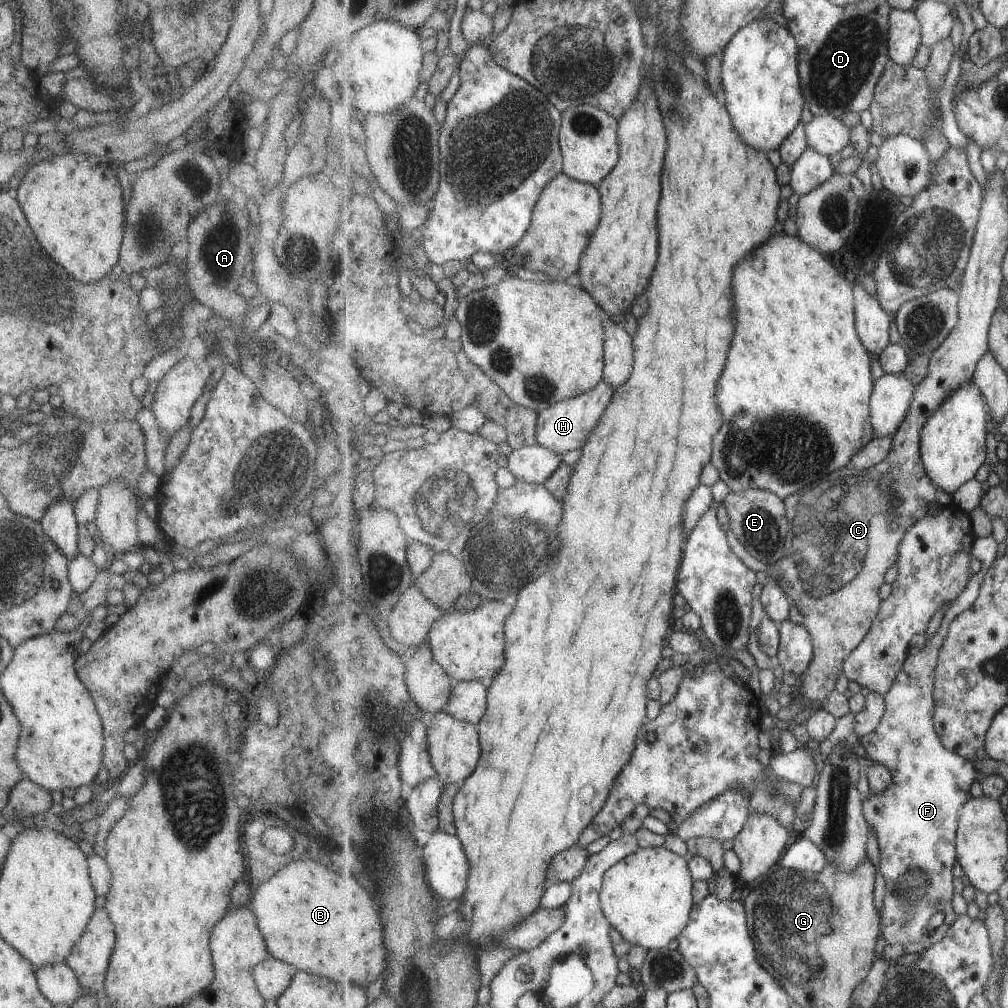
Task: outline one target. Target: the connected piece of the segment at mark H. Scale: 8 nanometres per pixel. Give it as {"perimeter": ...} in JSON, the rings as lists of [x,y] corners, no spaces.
{"perimeter":[[[601,381],[595,388],[576,397],[559,401],[548,409],[542,410],[538,416],[536,430],[538,444],[547,447],[555,454],[562,455],[569,450],[582,450],[589,442],[589,436],[599,426],[601,416],[613,400],[613,388],[608,382]]]}

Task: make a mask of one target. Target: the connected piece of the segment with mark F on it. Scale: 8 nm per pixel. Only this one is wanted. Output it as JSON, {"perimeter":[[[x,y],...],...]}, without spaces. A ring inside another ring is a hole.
{"perimeter":[[[981,571],[970,578],[967,588],[950,603],[943,612],[940,625],[930,639],[926,639],[923,648],[915,655],[908,655],[904,667],[896,678],[892,689],[884,696],[886,709],[877,730],[863,735],[860,739],[865,748],[866,757],[875,763],[887,765],[893,773],[892,783],[885,792],[863,794],[863,808],[870,828],[877,836],[880,852],[880,872],[886,881],[886,900],[882,907],[882,932],[887,944],[919,944],[926,951],[932,944],[945,938],[949,927],[956,921],[953,910],[953,868],[958,861],[957,831],[960,810],[971,799],[971,786],[977,776],[972,760],[949,750],[936,730],[934,695],[937,686],[937,665],[941,656],[941,647],[952,620],[965,612],[979,598],[987,571]],[[942,911],[945,919],[941,926],[927,934],[927,922],[935,912]]]}

